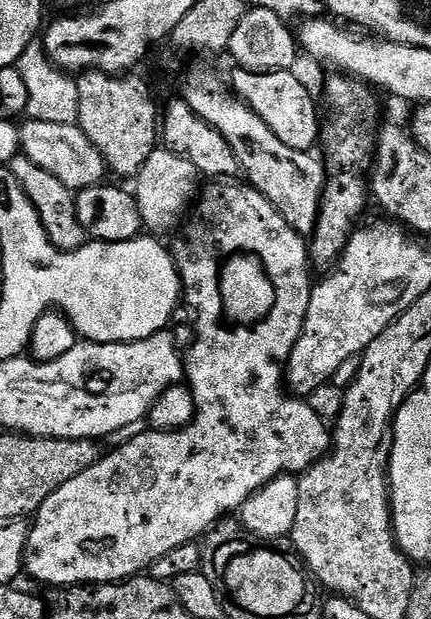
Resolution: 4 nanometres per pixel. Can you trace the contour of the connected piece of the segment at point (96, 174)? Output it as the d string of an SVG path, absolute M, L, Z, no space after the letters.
M30 119L23 122L20 127L22 133L22 150L21 154L27 155L40 169L48 169L54 177L60 177L64 185L68 185L70 190L77 193L86 187L97 187L103 182L102 179L108 175L106 159L92 145L81 127L72 124L56 124L52 121L36 121Z

